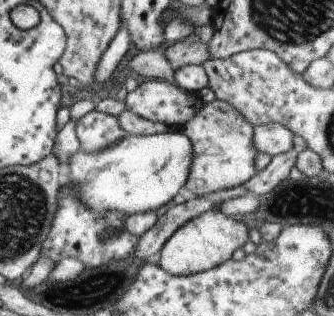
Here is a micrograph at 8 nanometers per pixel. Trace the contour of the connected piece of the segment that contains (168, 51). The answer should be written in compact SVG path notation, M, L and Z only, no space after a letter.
M197 34L164 46L163 53L167 55L167 59L173 67L173 73L185 65L202 65L205 59L210 58L208 43L203 43L197 38Z

